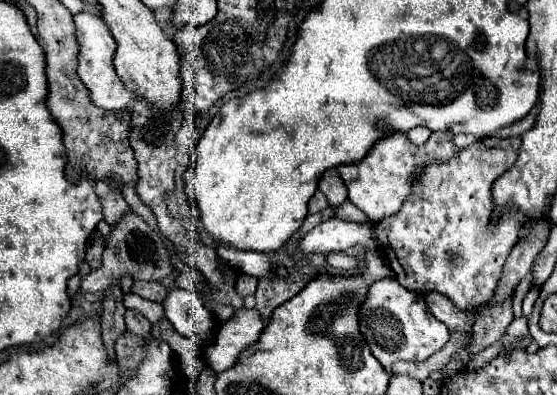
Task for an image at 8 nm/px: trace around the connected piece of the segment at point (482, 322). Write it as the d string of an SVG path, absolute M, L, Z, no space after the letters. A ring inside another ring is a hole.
M512 298L488 310L482 310L476 316L474 326L472 326L472 342L468 346L468 356L474 358L478 352L492 346L496 340L500 340L506 334L506 328L510 326L512 320L514 320Z

